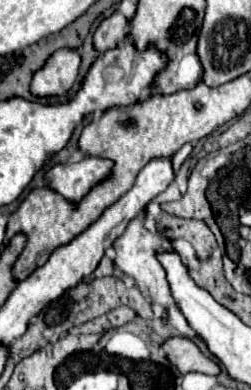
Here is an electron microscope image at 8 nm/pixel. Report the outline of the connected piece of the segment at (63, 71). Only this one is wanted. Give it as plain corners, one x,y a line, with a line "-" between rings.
59,48
51,54
51,60
47,60
47,64
43,64
43,68
39,68
39,72
35,72
33,82
31,82
31,92
35,96
59,96
65,94
77,74
79,74
79,52
73,48

